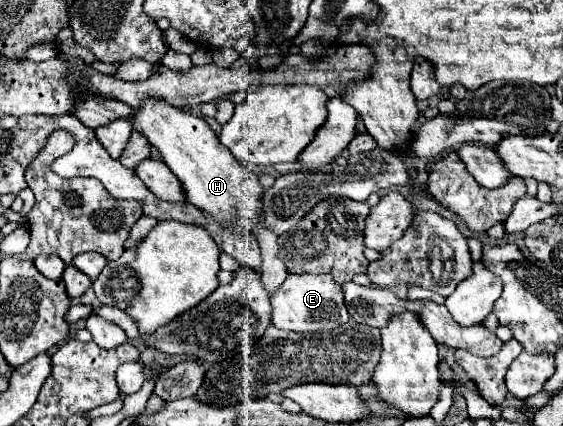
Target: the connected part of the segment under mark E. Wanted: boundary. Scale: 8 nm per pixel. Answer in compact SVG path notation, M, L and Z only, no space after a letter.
M289 273L287 279L271 295L271 305L273 305L271 323L277 329L285 329L285 331L317 331L329 325L343 325L349 321L343 289L339 283L333 281L331 275Z

